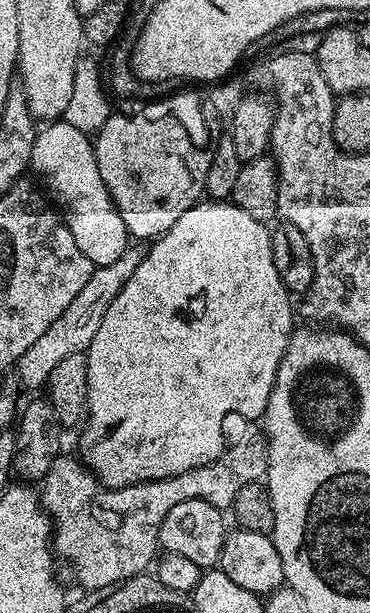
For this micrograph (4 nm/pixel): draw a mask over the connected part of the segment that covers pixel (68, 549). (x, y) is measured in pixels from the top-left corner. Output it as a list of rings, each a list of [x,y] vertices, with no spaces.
[[[263,442],[236,443],[233,447],[232,444],[225,446],[214,461],[198,465],[194,469],[186,469],[186,473],[155,479],[149,483],[109,489],[101,485],[79,458],[71,459],[68,453],[61,453],[50,465],[42,481],[41,487],[44,488],[39,488],[38,494],[44,511],[54,524],[51,540],[55,554],[64,555],[65,561],[72,566],[77,581],[86,590],[103,592],[124,583],[127,579],[132,579],[135,575],[145,574],[153,566],[160,547],[162,521],[166,521],[166,513],[170,513],[174,505],[182,505],[182,501],[197,499],[221,509],[231,508],[234,497],[238,497],[240,490],[251,483],[261,482],[267,473],[268,448]]]

